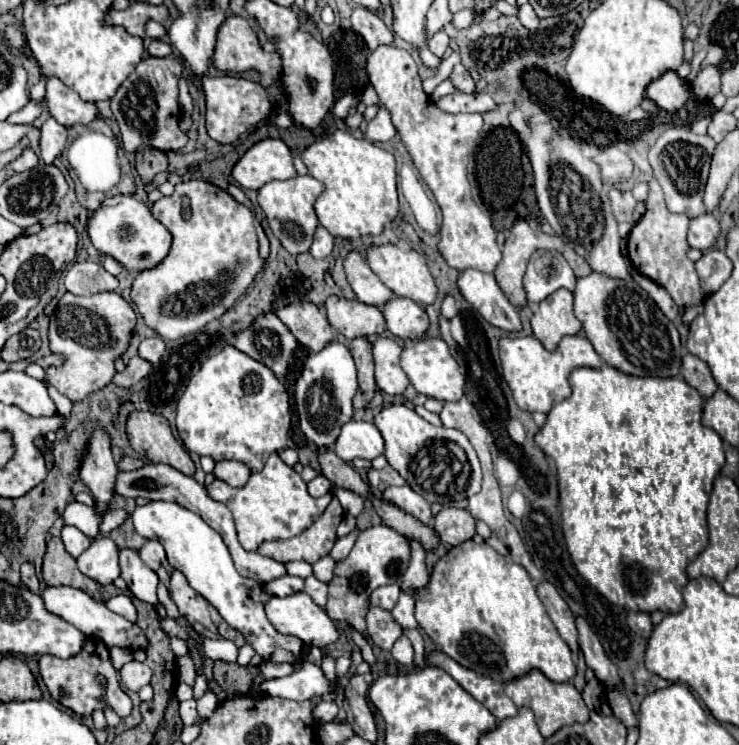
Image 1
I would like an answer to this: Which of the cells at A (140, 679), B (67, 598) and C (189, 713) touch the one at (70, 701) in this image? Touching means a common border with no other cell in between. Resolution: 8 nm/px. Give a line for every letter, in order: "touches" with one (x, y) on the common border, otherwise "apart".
A: touches (120, 680)
B: touches (99, 639)
C: apart

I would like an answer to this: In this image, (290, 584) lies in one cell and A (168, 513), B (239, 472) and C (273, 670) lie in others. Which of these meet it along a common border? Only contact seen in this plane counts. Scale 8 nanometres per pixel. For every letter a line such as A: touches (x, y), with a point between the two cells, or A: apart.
A: touches (267, 591)
B: apart
C: apart

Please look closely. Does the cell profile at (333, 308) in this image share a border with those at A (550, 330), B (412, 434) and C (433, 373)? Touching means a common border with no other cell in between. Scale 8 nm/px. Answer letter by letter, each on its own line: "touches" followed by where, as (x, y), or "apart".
A: apart
B: apart
C: apart

